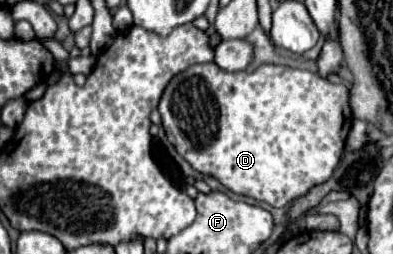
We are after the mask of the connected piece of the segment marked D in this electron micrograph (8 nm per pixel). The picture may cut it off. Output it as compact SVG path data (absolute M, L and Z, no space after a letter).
M215 63L191 65L169 81L159 101L159 113L167 139L193 169L215 177L225 189L237 195L265 201L271 207L285 207L303 197L303 193L309 193L311 187L331 179L335 165L341 161L353 121L345 85L285 65L261 65L251 73L227 73Z

